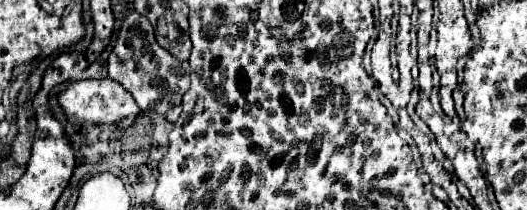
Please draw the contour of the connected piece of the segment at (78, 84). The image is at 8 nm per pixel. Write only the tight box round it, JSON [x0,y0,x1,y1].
[57,79,141,125]

